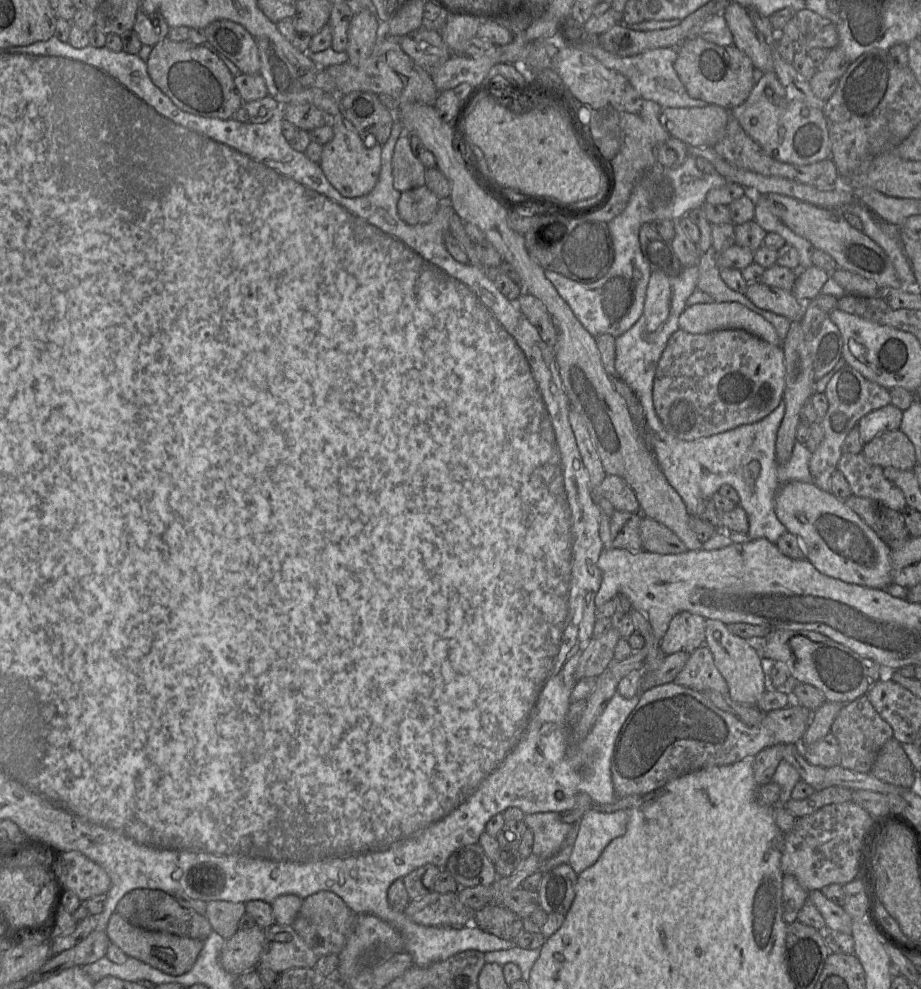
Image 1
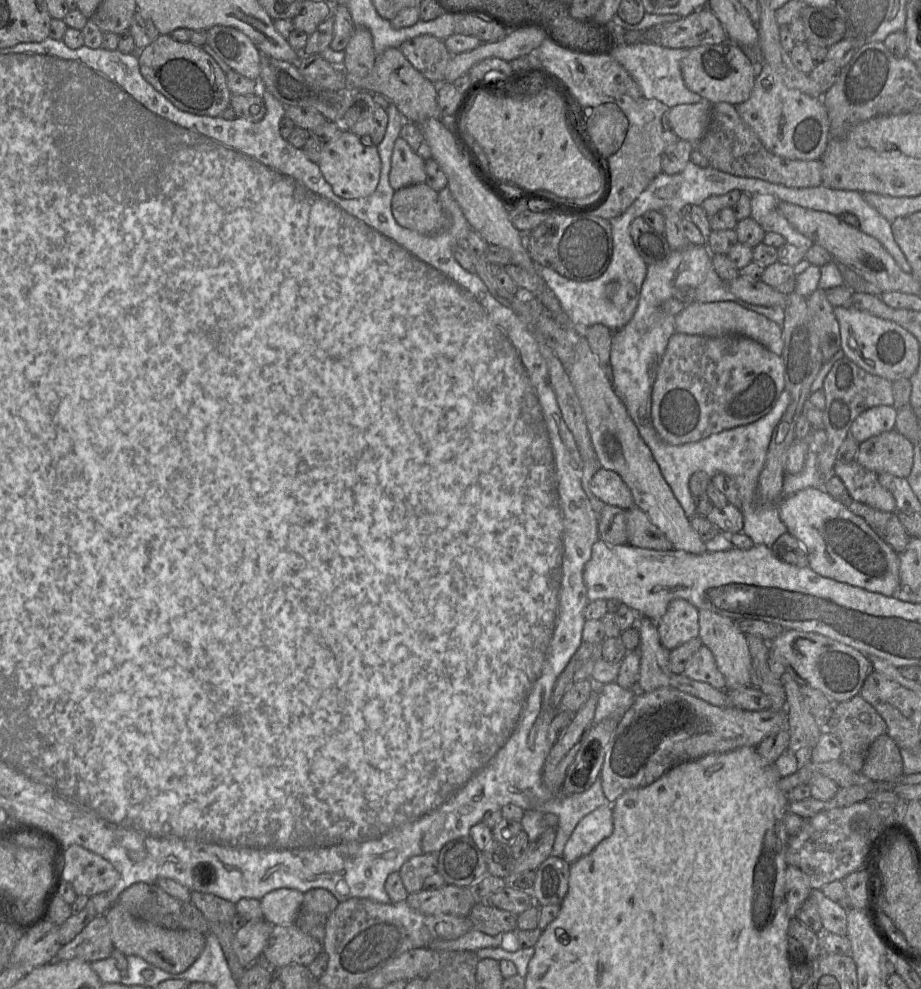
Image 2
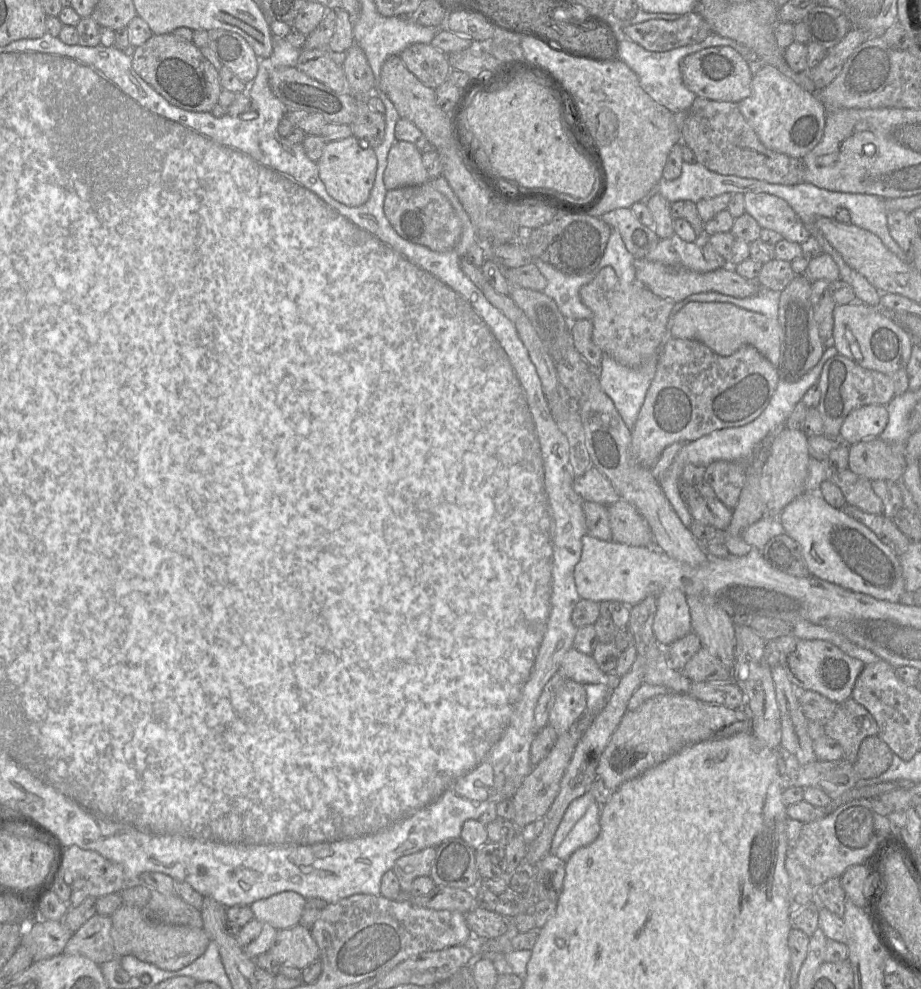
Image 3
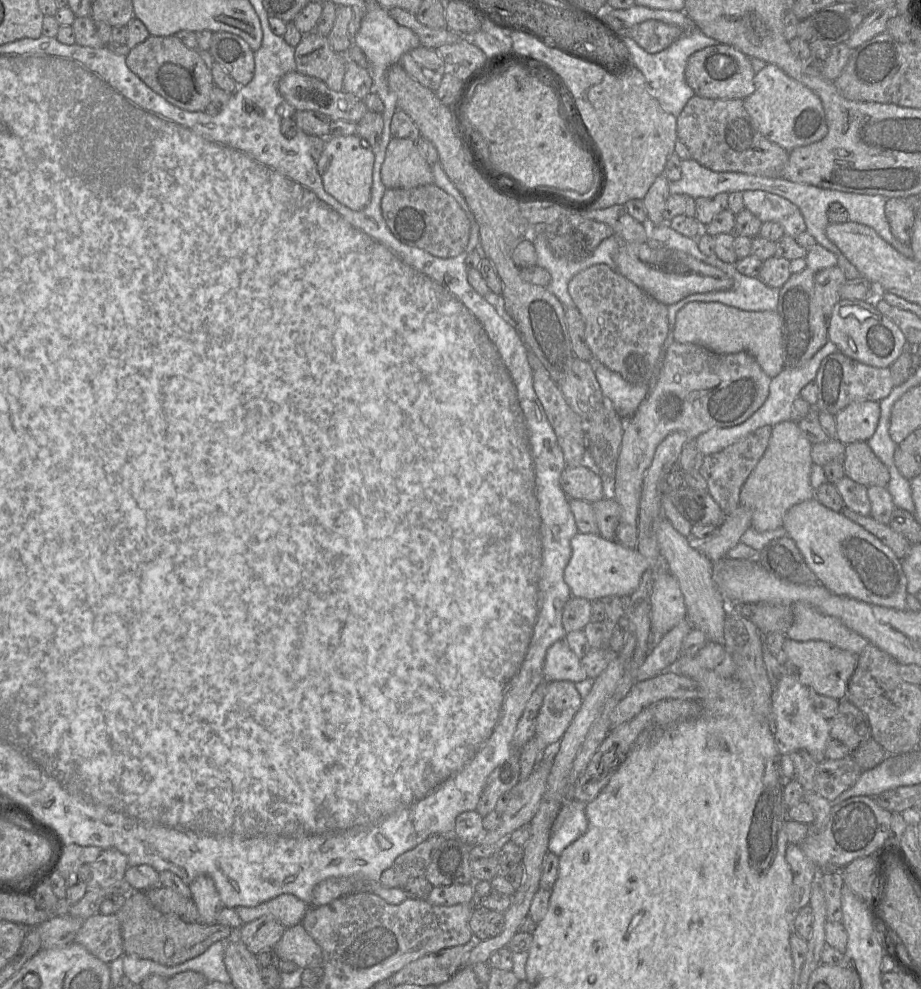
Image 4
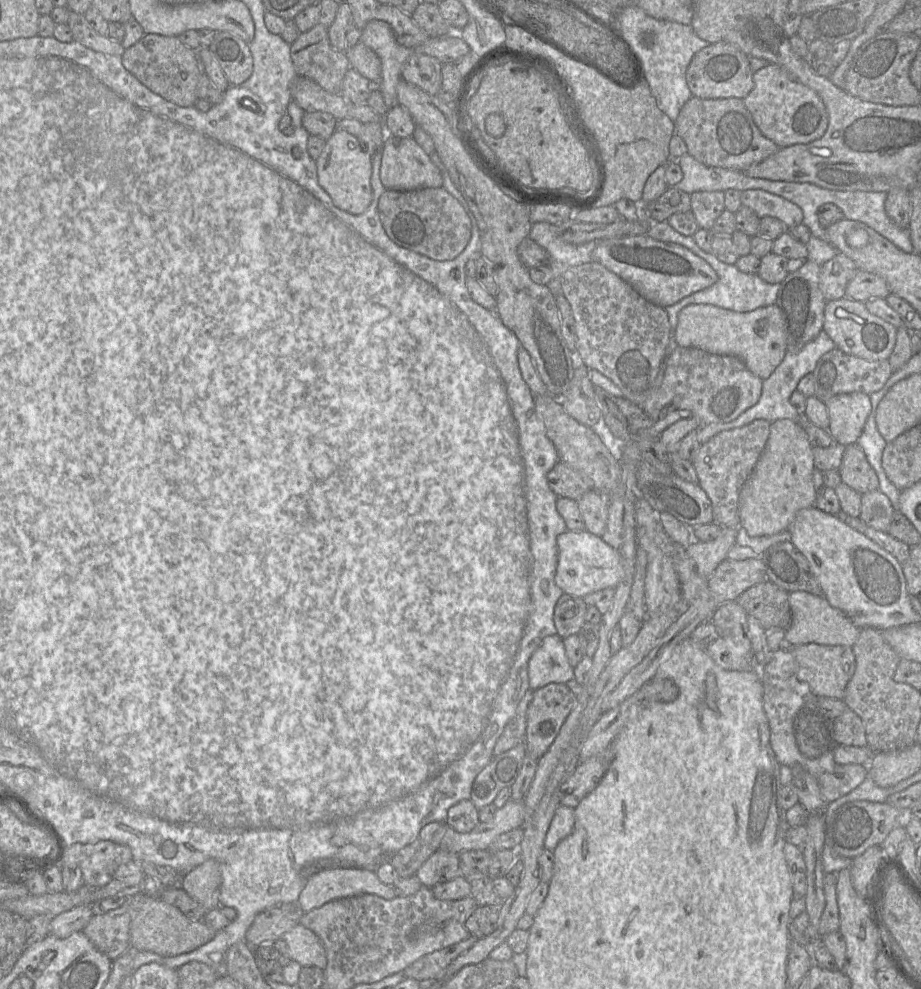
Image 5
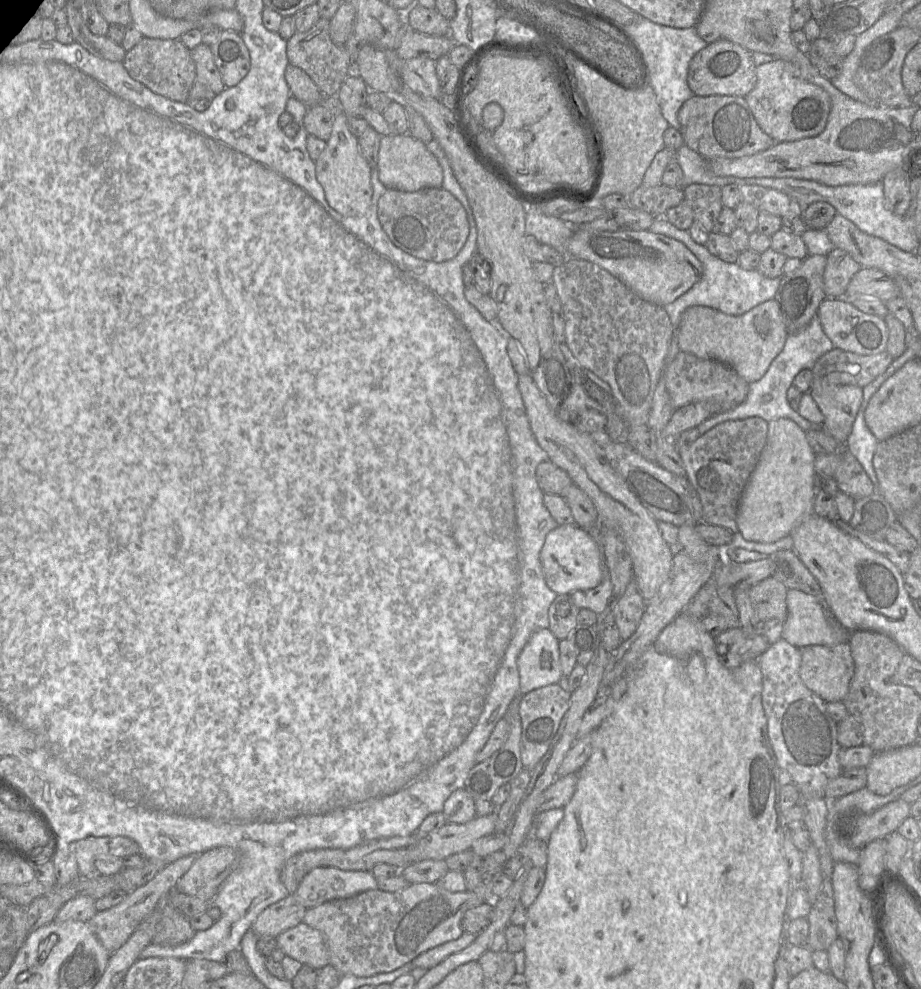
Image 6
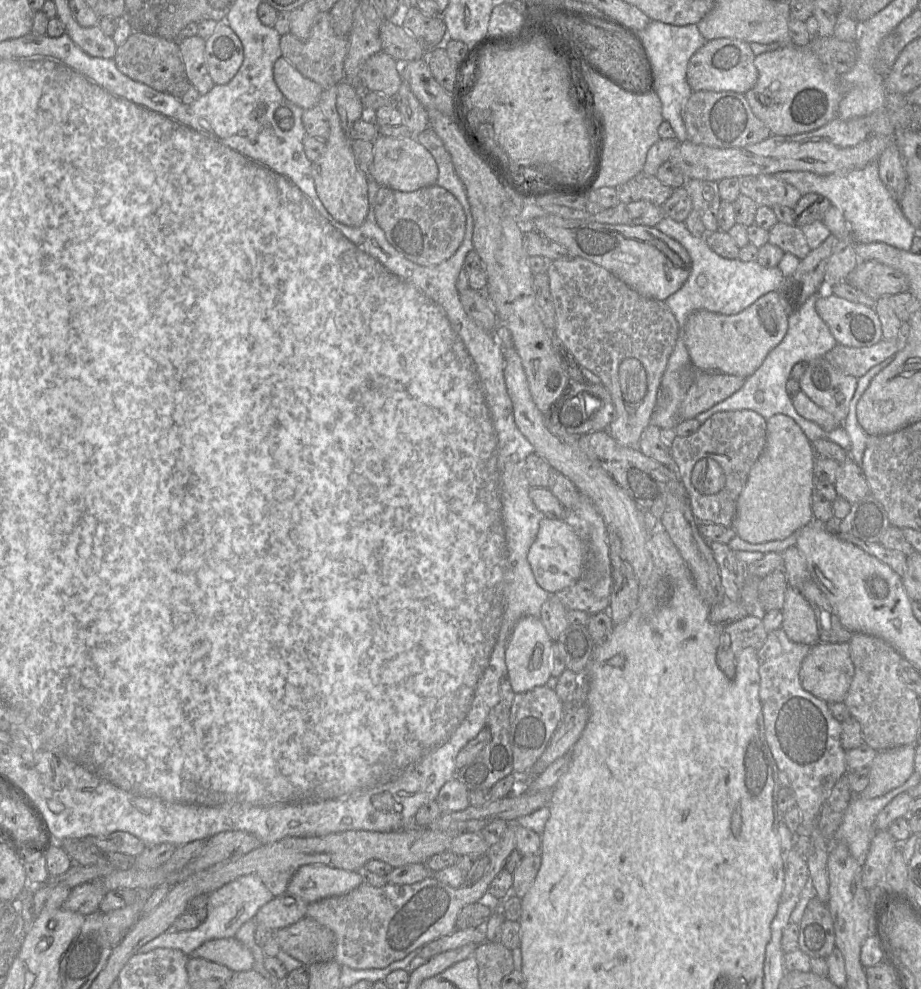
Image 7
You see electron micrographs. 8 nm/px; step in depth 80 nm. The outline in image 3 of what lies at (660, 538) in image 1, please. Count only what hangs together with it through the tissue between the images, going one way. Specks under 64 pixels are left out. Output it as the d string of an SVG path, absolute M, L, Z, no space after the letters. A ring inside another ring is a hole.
M620 499L608 505L608 514L612 540L632 546L654 546L647 521L631 502Z

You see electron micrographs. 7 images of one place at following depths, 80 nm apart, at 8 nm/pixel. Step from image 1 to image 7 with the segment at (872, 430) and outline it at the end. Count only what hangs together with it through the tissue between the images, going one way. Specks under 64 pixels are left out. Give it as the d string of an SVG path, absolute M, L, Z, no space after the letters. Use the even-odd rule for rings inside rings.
M819 357L807 363L798 382L801 391L830 413L838 426L843 426L856 391L857 379L854 376L841 373L824 357Z

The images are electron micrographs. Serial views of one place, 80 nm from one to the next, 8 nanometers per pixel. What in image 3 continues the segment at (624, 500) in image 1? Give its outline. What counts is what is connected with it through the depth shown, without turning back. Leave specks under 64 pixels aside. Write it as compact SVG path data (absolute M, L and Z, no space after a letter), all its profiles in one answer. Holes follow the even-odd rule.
M594 466L581 476L575 477L573 489L584 501L592 501L606 506L621 499L610 480Z

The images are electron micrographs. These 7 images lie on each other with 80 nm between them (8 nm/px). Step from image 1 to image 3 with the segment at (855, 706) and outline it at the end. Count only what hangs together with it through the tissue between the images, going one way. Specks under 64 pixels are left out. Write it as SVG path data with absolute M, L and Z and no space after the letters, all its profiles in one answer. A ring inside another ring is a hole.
M852 697L838 703L834 715L823 725L824 733L836 740L843 749L843 759L854 763L861 742L869 736L877 735L878 727L874 717L861 704L857 703Z

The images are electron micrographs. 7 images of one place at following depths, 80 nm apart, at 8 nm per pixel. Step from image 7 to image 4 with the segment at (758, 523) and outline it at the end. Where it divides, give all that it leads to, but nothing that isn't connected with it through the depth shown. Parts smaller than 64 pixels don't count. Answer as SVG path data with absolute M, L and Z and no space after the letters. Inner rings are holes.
M793 420L780 422L772 427L768 447L751 472L740 491L740 505L751 515L751 527L758 532L782 527L786 512L794 505L815 496L810 484L813 466L812 443L804 436L798 423Z

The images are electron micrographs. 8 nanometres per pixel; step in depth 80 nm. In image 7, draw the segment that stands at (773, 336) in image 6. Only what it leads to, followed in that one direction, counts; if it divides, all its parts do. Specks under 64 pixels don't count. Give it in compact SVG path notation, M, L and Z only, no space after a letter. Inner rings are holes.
M778 291L760 296L750 306L733 315L696 310L685 322L684 342L693 367L701 372L721 372L747 378L763 363L767 354L784 338L788 314Z

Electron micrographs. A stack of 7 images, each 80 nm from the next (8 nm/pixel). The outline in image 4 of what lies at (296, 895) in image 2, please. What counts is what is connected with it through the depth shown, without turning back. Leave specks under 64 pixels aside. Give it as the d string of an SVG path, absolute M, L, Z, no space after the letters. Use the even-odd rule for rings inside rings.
M281 894L254 907L234 908L244 924L262 916L273 917L286 928L299 924L304 919L309 904L292 894Z

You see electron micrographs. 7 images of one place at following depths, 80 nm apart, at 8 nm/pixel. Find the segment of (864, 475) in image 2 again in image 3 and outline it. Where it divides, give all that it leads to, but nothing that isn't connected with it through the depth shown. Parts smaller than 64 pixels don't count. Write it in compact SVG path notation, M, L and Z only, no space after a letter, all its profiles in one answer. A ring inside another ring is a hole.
M849 469L831 475L830 479L841 489L847 505L870 514L883 514L881 499L874 493L869 479Z

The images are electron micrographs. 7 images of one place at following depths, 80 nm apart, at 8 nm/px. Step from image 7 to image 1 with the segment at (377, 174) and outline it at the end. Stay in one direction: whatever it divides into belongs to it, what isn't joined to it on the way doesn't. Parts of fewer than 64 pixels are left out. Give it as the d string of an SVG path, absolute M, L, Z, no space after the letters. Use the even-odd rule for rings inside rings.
M404 132L396 141L392 156L393 187L404 192L425 185L425 170L412 152L409 134Z

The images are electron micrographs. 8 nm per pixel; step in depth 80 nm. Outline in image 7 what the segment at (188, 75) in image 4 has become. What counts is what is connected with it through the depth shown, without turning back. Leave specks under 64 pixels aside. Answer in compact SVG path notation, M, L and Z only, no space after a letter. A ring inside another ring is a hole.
M134 31L127 41L117 48L114 61L124 75L161 92L168 92L170 86L185 78L178 41L143 31Z

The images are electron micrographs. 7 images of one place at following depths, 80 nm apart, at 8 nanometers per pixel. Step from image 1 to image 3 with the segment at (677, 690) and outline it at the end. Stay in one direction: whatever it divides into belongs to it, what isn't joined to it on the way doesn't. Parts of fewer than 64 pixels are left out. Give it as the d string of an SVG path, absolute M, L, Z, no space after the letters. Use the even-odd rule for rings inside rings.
M673 691L652 697L623 715L600 757L596 778L588 791L603 805L623 783L641 776L683 747L751 730L752 719L746 708L729 709Z

